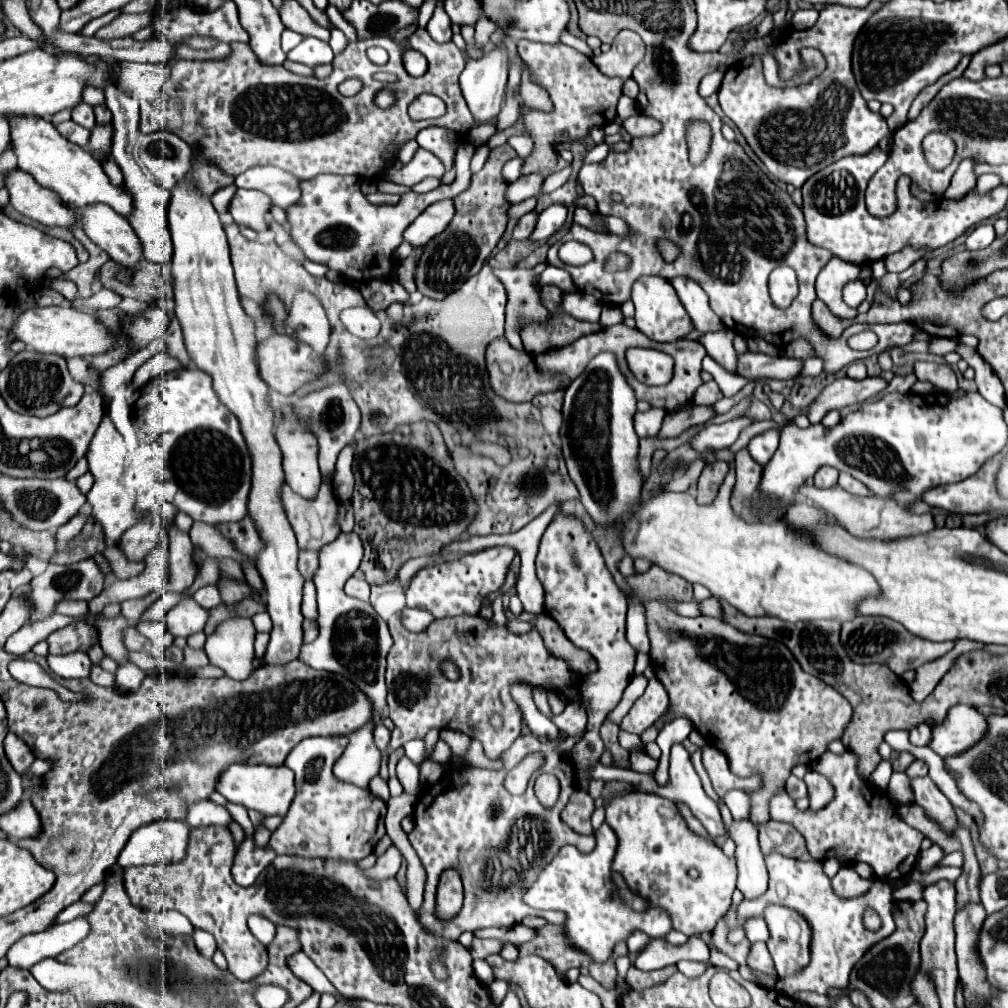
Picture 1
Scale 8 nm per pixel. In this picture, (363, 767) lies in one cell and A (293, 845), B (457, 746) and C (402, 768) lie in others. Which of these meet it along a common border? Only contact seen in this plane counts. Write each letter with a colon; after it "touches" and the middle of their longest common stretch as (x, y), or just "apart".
A: touches (340, 779)
B: apart
C: apart

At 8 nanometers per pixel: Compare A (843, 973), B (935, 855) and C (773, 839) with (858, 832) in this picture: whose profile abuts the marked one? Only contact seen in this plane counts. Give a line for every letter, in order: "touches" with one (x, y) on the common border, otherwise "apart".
A: touches (884, 880)
B: touches (918, 858)
C: touches (795, 829)

